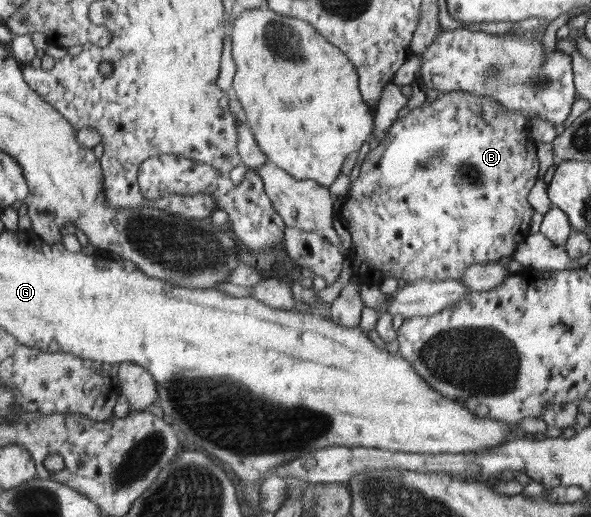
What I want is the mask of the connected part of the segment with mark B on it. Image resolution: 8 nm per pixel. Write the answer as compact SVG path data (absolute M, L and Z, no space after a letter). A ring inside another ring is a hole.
M473 92L440 93L436 100L423 103L421 106L406 111L398 116L387 135L378 141L374 150L370 150L359 170L359 176L353 183L349 197L343 201L339 210L340 220L351 233L351 244L348 256L352 261L354 274L361 283L379 285L385 278L396 278L401 283L413 283L427 279L439 281L443 279L460 280L471 264L487 264L501 262L501 258L512 256L517 249L515 244L523 242L529 234L529 222L533 216L533 207L528 201L530 190L535 184L535 176L539 170L539 162L535 156L535 143L531 138L530 123L521 111L511 111L503 107L499 101L488 96L479 96Z

